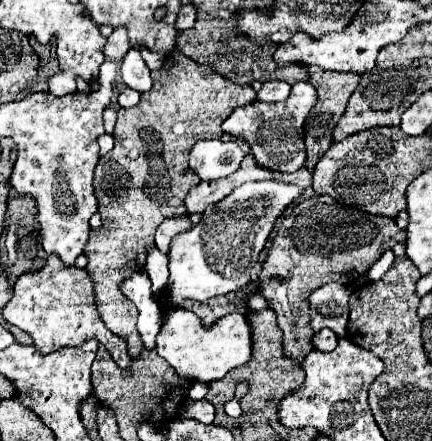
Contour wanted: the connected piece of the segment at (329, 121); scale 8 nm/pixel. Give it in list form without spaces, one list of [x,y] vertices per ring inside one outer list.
[[[306,67],[306,71],[310,73],[310,83],[316,87],[318,91],[318,103],[314,105],[314,109],[310,111],[308,119],[306,119],[306,131],[304,131],[304,143],[306,143],[306,151],[308,151],[308,159],[304,163],[306,169],[314,169],[320,155],[324,155],[330,145],[332,145],[332,131],[338,123],[338,119],[342,117],[350,95],[354,93],[354,89],[358,87],[360,77],[354,73],[336,73],[336,71],[324,71],[320,67]]]

